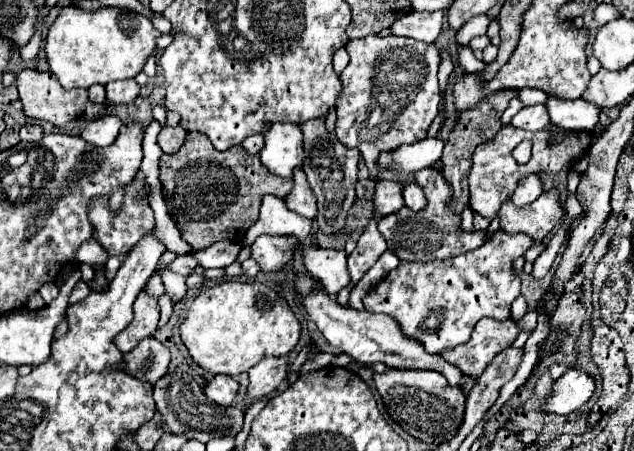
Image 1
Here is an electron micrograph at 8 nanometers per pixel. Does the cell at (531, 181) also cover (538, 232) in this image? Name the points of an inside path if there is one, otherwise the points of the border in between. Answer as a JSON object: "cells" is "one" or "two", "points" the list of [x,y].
{"cells":"two","points":[[510,200],[517,208],[527,207],[538,199],[543,192]]}

